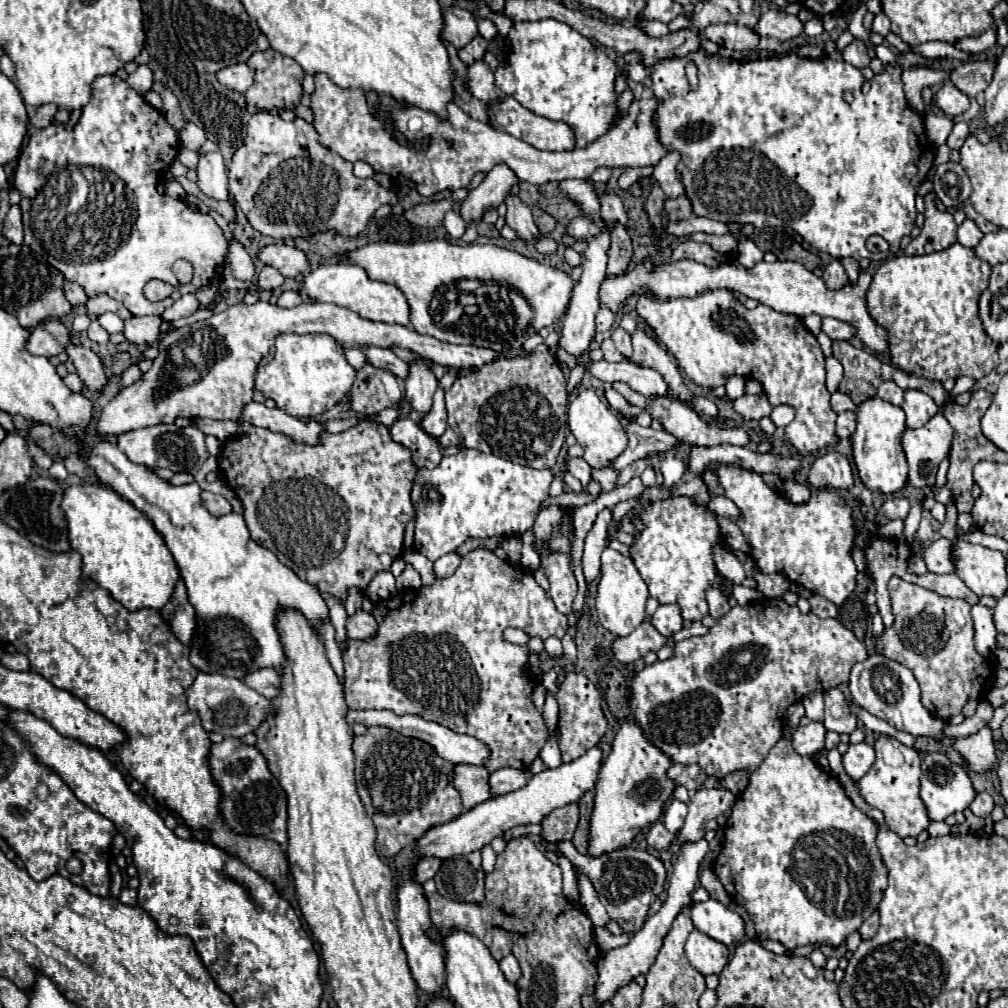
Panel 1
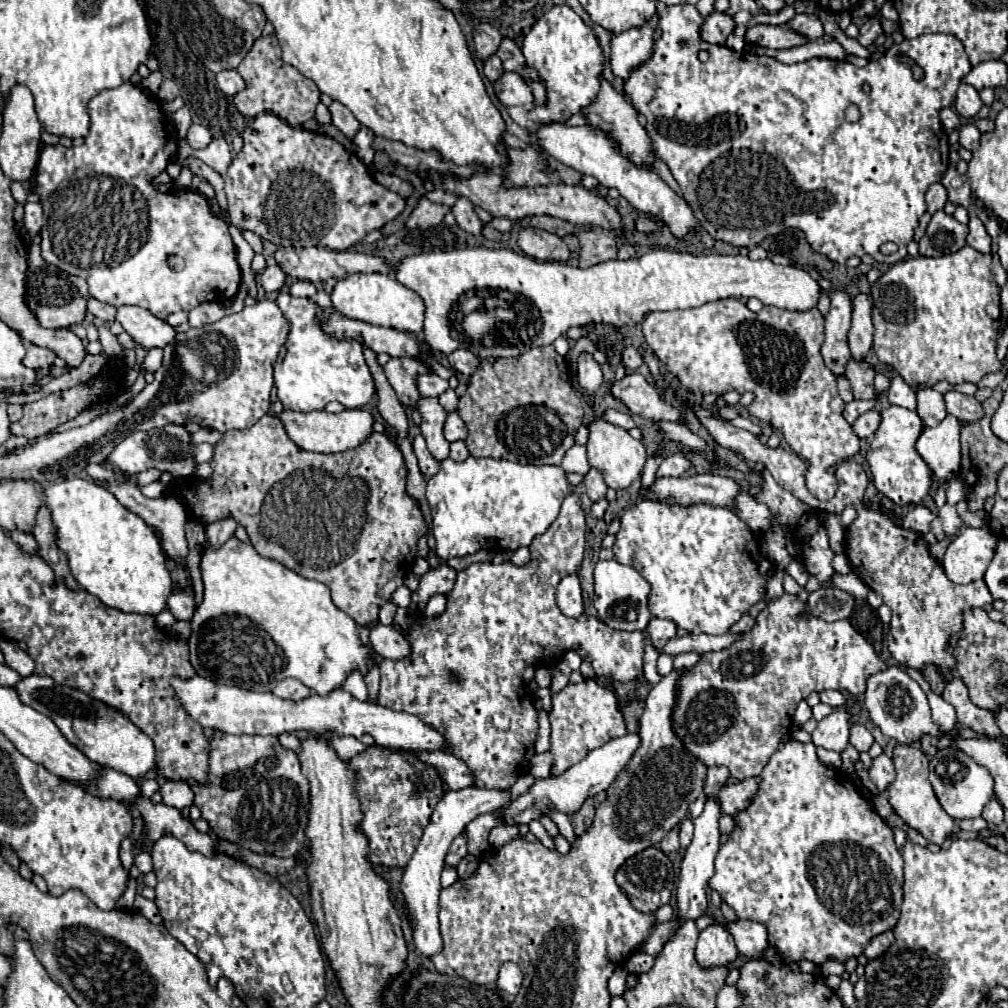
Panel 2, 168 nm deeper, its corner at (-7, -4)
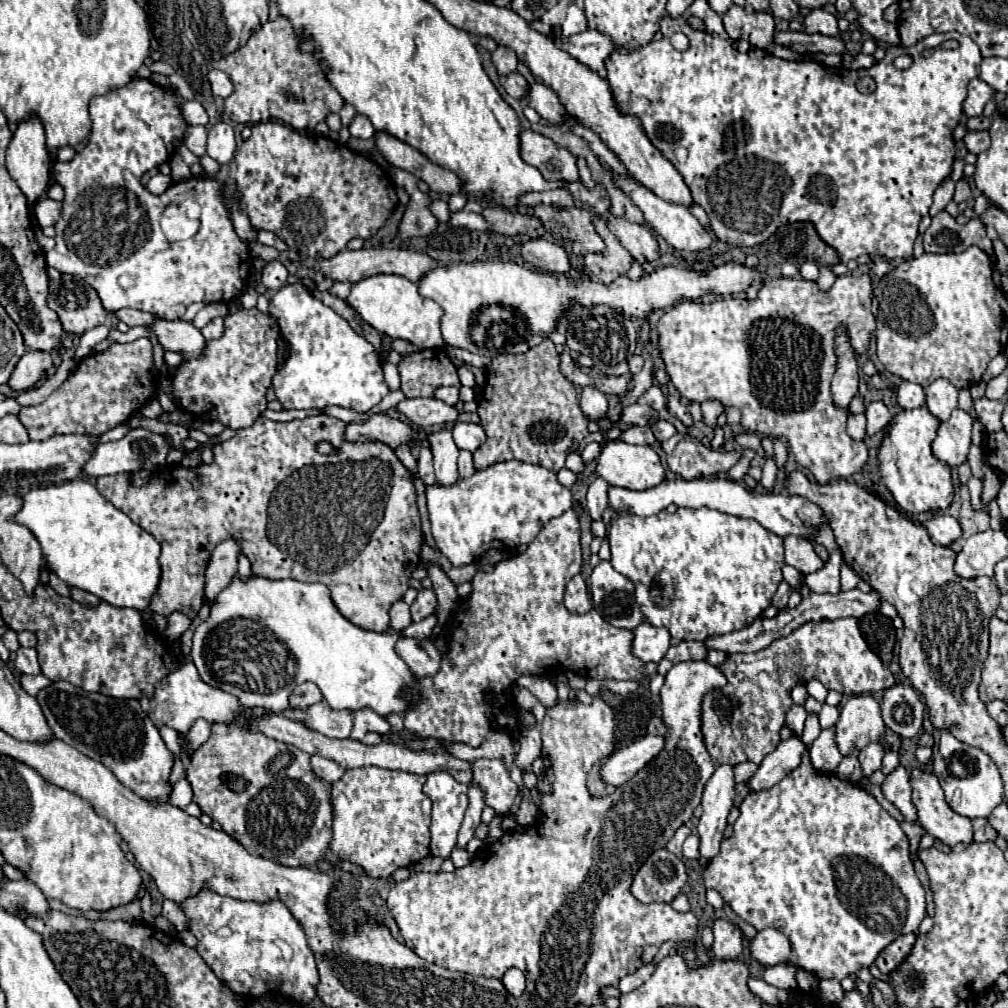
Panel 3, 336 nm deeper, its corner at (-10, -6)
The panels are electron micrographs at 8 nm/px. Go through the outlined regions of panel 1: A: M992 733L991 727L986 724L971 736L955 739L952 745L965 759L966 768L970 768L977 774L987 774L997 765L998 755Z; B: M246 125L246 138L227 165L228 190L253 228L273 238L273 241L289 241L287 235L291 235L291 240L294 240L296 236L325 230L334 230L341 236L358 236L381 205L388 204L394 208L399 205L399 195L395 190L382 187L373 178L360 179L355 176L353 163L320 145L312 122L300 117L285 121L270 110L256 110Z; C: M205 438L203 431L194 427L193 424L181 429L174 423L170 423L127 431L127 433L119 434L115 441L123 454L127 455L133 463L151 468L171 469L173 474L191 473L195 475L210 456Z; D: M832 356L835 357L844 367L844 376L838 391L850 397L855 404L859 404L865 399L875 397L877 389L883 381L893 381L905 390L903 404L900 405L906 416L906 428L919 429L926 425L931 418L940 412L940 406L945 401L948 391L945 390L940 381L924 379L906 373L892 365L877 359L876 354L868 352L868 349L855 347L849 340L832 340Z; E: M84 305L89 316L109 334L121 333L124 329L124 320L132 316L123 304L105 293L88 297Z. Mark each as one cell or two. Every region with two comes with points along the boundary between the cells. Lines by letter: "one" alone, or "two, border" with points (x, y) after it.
A: one
B: one
C: one
D: two, border (905, 390), (907, 388), (921, 390), (939, 406)
E: two, border (95, 319), (102, 312), (110, 311), (115, 312), (123, 320)

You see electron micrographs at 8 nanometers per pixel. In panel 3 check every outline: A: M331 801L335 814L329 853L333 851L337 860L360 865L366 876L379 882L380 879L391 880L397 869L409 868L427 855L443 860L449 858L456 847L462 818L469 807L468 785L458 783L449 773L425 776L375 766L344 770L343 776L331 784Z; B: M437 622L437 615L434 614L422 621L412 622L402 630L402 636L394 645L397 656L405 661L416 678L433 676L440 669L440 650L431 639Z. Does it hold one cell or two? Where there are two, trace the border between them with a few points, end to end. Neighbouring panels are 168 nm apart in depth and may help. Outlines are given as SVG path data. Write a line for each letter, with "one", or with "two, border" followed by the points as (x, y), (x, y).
A: two, border (426, 776), (422, 791), (431, 802), (431, 819), (428, 826), (428, 849), (430, 854)
B: two, border (402, 636), (420, 639), (430, 638)

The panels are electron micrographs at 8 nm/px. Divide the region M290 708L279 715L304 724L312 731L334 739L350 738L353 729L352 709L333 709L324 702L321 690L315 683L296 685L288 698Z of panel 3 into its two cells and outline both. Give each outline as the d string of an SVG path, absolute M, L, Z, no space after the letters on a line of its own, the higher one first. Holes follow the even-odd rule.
M301 683L296 685L293 691L289 694L289 704L293 707L303 708L308 705L316 704L323 700L321 690L315 683Z
M324 700L303 708L290 706L277 714L334 739L350 738L353 729L354 711L352 709L330 708Z

